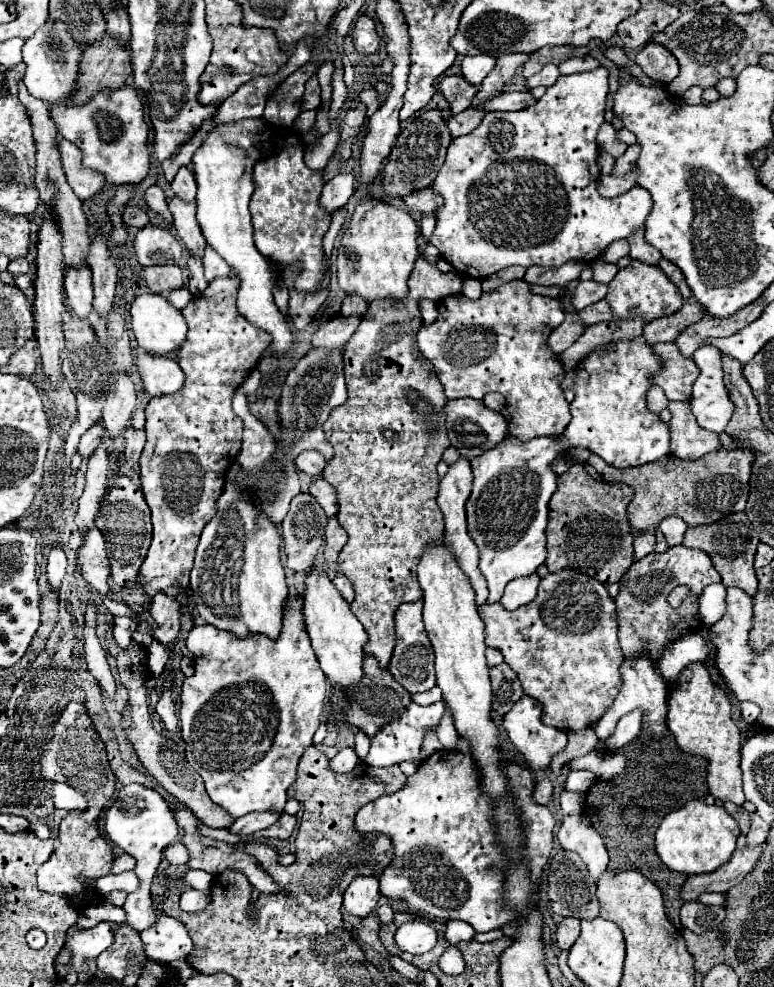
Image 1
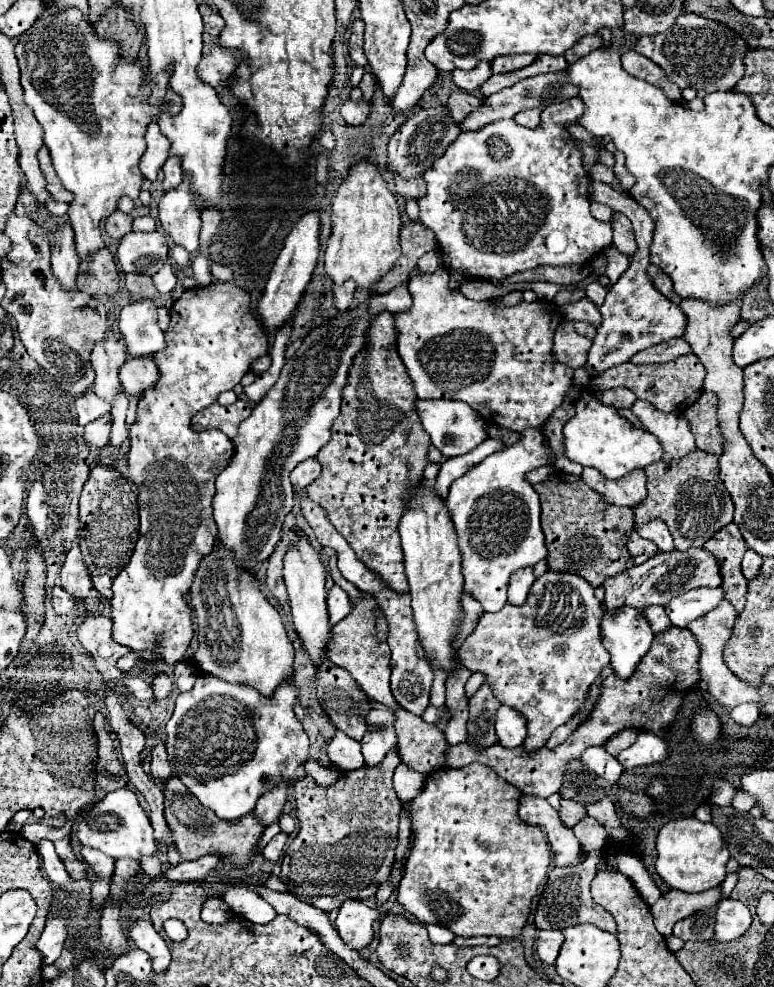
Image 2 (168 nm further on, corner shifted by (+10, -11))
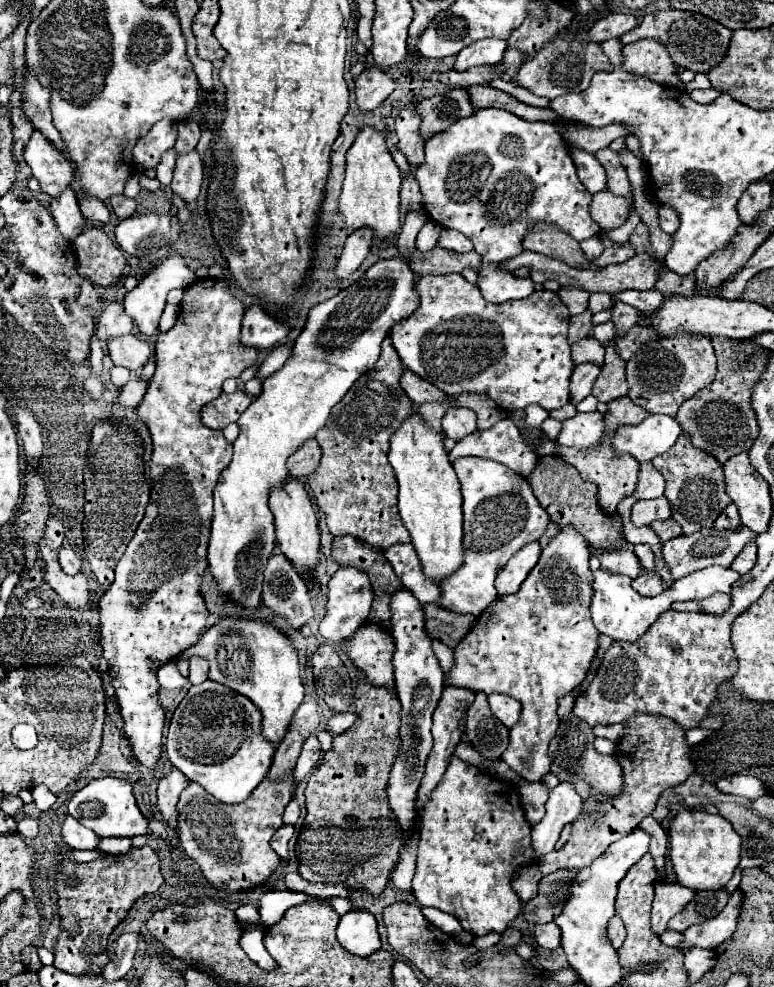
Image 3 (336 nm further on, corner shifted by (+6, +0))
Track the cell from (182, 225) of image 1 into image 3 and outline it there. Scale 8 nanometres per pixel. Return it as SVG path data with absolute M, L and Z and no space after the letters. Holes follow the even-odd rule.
M190 151L184 155L178 155L176 167L174 167L174 179L170 183L172 191L178 193L184 201L194 203L198 199L202 185L202 159L198 151Z

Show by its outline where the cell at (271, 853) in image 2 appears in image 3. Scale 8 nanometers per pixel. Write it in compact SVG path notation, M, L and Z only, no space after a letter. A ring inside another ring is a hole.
M282 825L272 837L272 849L278 853L280 859L288 859L288 841L292 833L294 833L292 825Z

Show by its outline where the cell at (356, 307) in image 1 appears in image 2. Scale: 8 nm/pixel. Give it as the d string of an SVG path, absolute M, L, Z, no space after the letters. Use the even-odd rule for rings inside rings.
M346 282L344 286L334 286L334 306L338 308L338 312L346 312L352 306L354 300L354 282Z

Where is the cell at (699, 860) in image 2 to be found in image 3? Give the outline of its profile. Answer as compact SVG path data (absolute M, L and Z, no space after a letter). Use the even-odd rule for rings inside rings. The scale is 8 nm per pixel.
M682 809L670 821L670 859L676 871L678 881L696 891L718 891L724 889L726 883L732 879L742 851L742 839L722 815L710 815L706 811L690 811Z

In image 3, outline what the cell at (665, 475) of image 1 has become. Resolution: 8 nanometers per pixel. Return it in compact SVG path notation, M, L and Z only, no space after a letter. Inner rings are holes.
M680 435L674 447L668 449L664 455L658 455L656 459L652 459L652 463L666 479L664 497L674 507L672 519L682 527L684 535L696 533L702 527L712 527L712 523L722 513L722 509L732 503L730 497L726 495L720 463L712 455L696 449L684 435Z

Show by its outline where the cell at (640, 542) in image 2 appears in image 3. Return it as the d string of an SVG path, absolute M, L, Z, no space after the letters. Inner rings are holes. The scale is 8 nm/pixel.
M674 519L654 521L654 523L652 523L652 529L656 531L656 535L658 535L662 541L668 541L668 539L674 539L674 537L682 535L682 529L678 527L678 523L676 523Z

